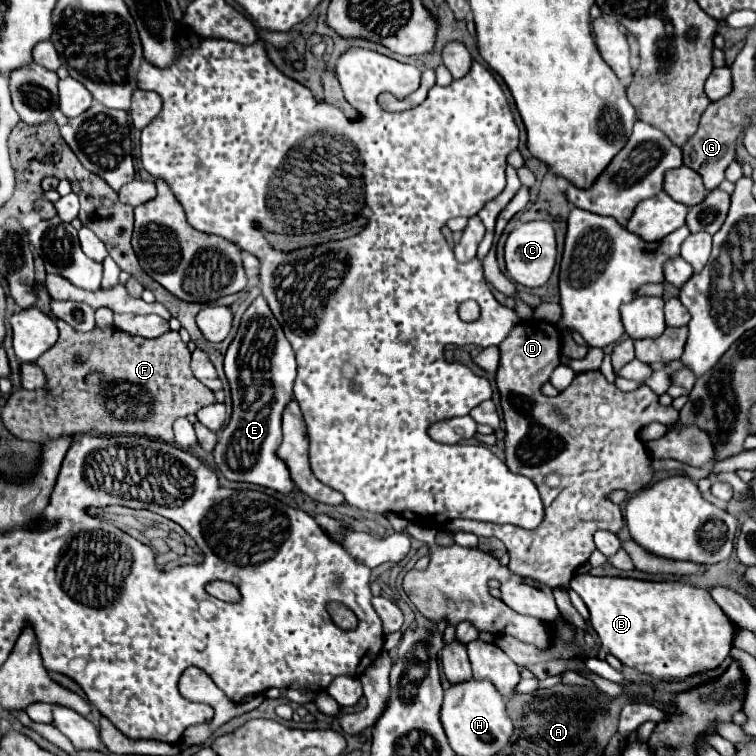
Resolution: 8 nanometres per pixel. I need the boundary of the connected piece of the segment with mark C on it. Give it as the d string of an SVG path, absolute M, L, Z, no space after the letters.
M530 221L518 225L506 239L504 261L506 261L506 273L512 281L524 287L542 287L550 279L550 273L556 263L556 241L552 225L548 221Z

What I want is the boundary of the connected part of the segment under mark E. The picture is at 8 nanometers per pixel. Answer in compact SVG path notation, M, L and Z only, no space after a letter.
M262 295L254 299L242 317L240 329L224 355L224 373L230 383L234 409L230 423L220 431L212 451L216 467L230 481L246 481L290 493L294 483L284 461L278 461L276 449L282 441L282 411L292 399L296 357Z

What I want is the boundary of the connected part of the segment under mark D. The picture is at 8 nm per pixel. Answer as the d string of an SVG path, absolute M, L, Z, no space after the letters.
M524 319L510 331L504 343L500 343L500 365L496 371L500 407L506 423L506 465L512 473L526 475L534 481L544 503L544 519L532 531L516 525L480 523L480 537L498 537L500 541L504 541L510 553L510 571L514 571L520 577L546 583L550 587L568 585L576 569L588 561L590 553L594 551L592 533L596 533L596 529L618 533L618 529L622 527L622 511L618 505L610 503L606 495L610 495L616 489L634 493L650 485L654 471L650 467L650 455L644 443L638 441L638 431L654 421L670 427L678 419L678 411L672 405L660 405L658 395L646 385L632 393L622 393L616 385L608 383L600 371L578 373L572 385L564 389L558 397L544 395L542 385L548 381L552 369L558 365L558 341L560 331L552 323L542 319Z

